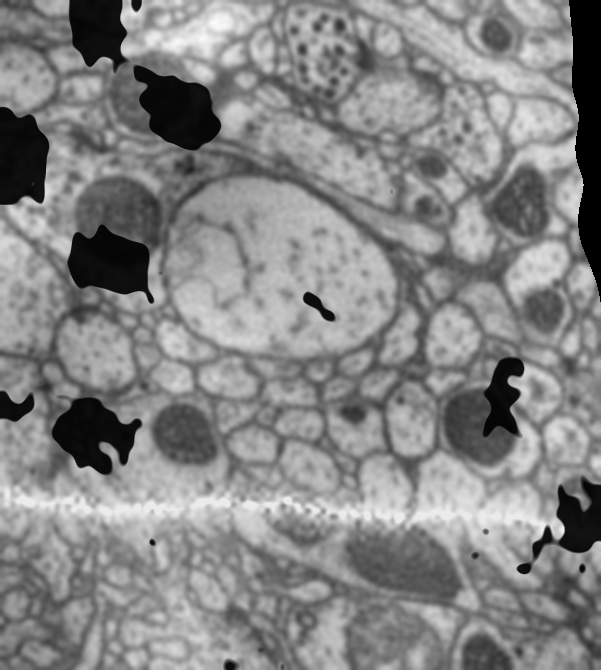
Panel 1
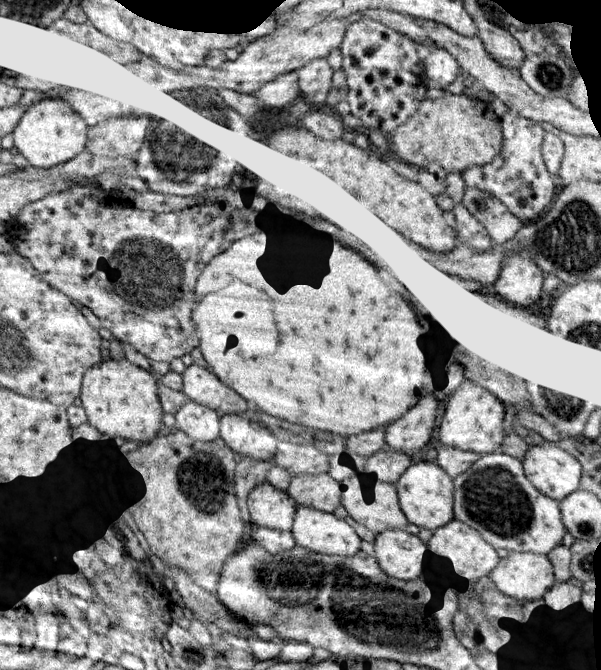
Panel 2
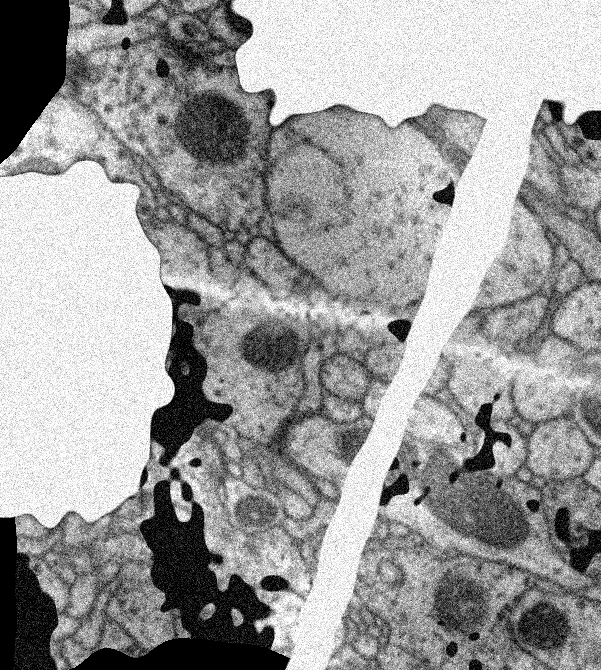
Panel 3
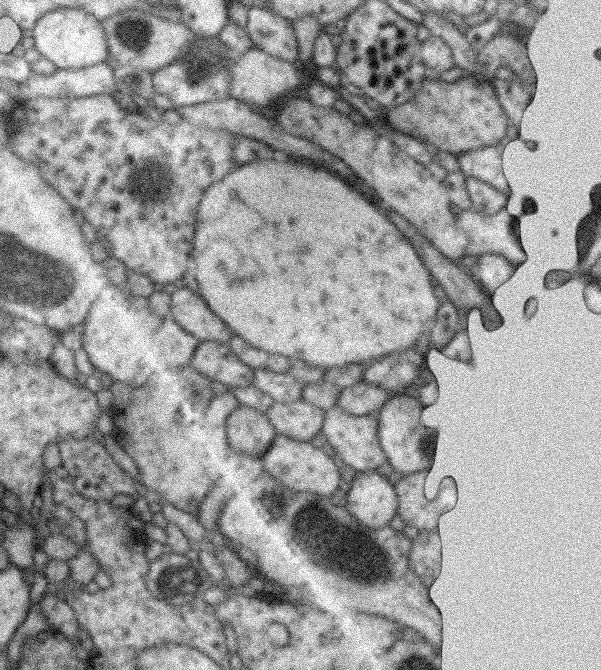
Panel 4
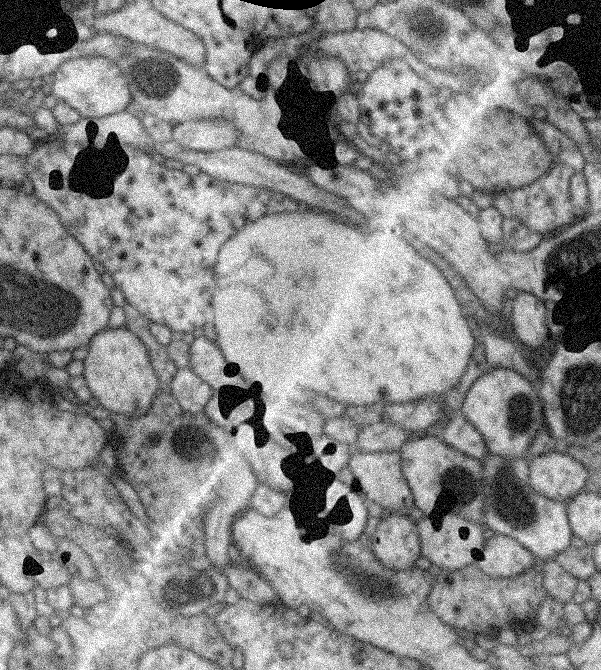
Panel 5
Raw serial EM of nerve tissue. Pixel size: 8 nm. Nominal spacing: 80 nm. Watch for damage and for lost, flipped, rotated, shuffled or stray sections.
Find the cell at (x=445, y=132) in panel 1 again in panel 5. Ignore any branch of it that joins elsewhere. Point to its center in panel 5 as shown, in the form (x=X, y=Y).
(x=546, y=206)

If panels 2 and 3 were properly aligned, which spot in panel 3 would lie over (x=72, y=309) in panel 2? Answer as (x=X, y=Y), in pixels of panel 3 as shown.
(x=130, y=159)

